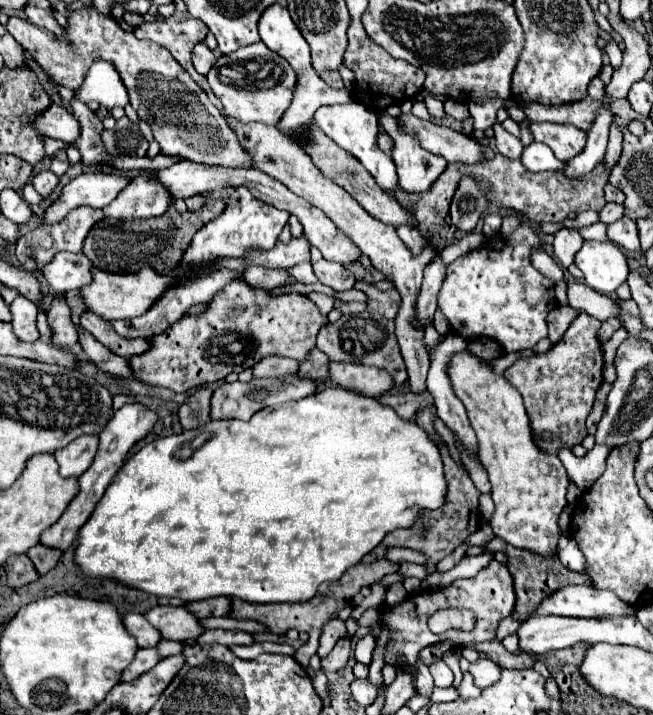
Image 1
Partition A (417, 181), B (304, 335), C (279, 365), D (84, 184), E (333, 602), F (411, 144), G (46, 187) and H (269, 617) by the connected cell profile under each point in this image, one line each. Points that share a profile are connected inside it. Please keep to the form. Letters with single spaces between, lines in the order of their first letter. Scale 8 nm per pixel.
A F
B
C
D
E H
G

